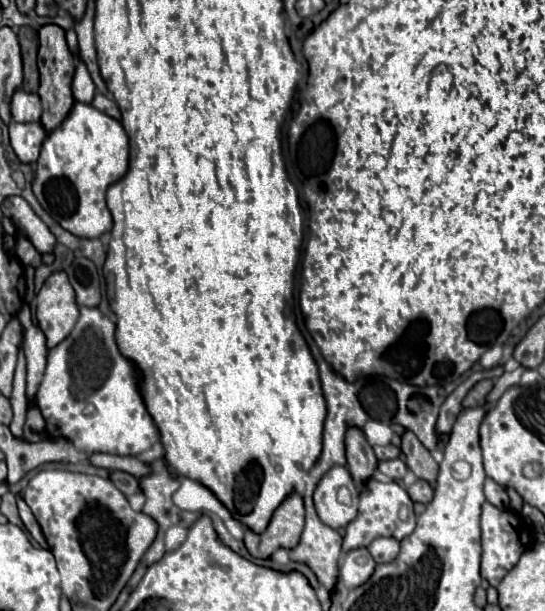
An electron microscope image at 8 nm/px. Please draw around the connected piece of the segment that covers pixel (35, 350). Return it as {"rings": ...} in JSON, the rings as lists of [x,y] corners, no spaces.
{"rings":[[[21,309],[17,317],[19,317],[21,325],[25,327],[23,351],[27,357],[27,393],[29,393],[29,399],[33,399],[37,385],[41,383],[41,377],[45,373],[49,349],[47,349],[47,341],[45,341],[45,335],[41,333],[41,329],[37,325],[33,325],[29,309]]]}

